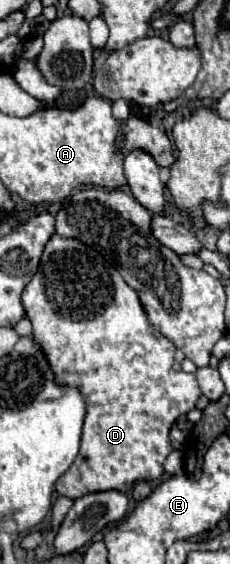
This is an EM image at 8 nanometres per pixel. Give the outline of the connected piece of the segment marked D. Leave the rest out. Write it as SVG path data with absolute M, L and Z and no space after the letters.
M53 234L45 244L39 270L23 290L23 306L33 324L33 338L51 364L55 382L77 386L87 400L81 450L73 466L57 480L57 494L75 500L101 490L129 492L141 478L157 480L163 474L165 458L173 450L169 430L179 416L197 408L201 388L195 374L171 368L175 344L151 328L137 292L99 252L75 238Z

